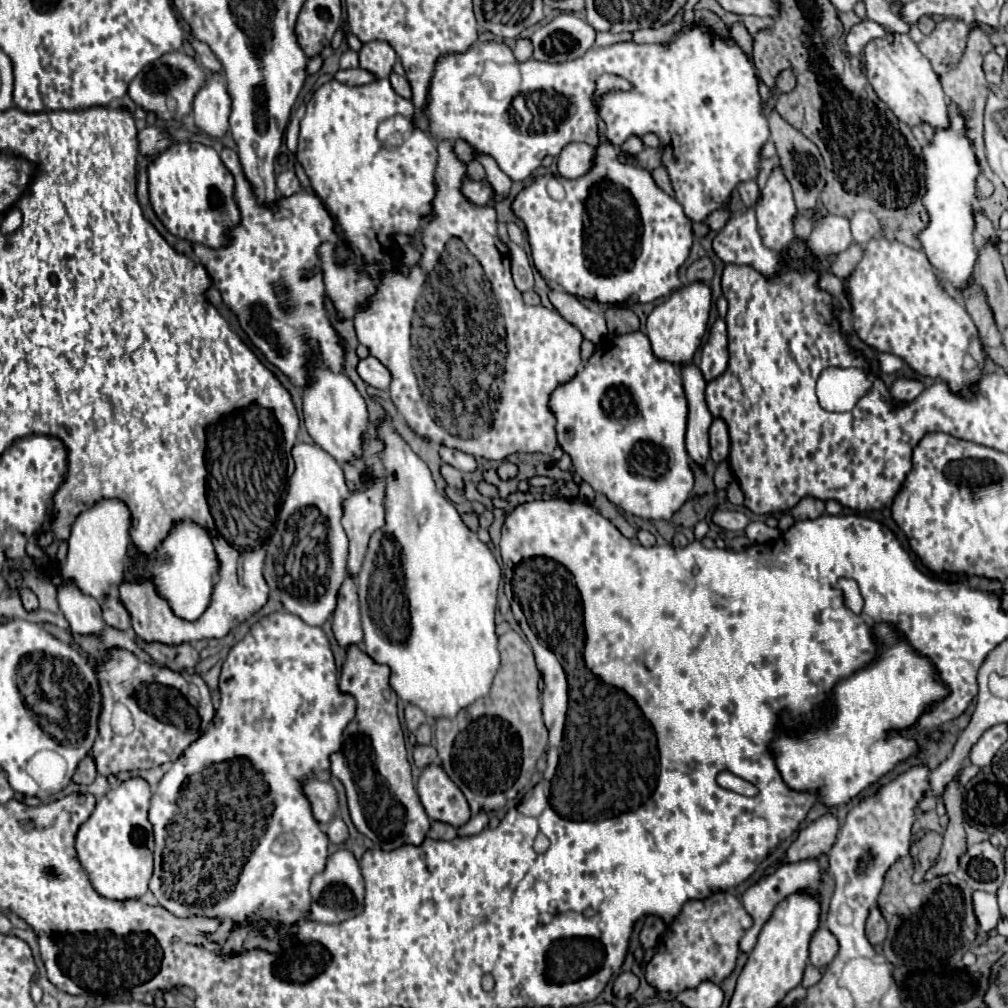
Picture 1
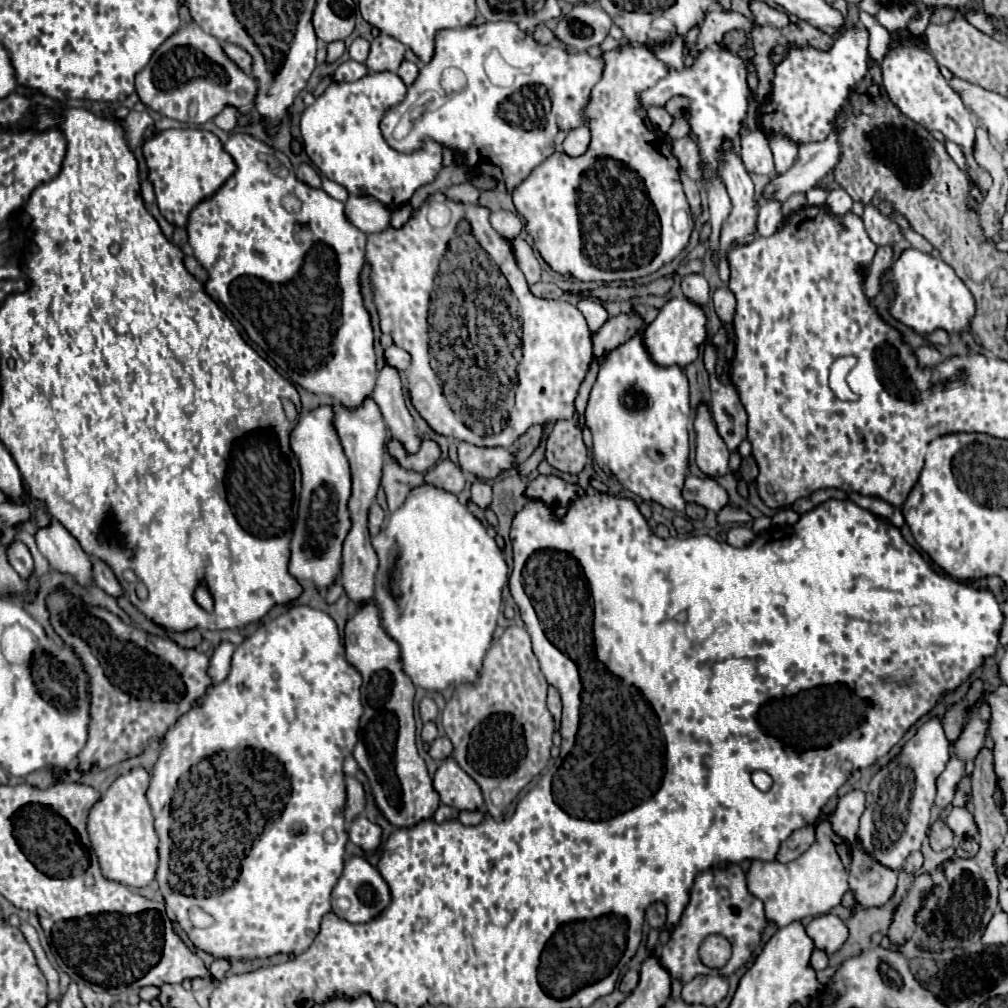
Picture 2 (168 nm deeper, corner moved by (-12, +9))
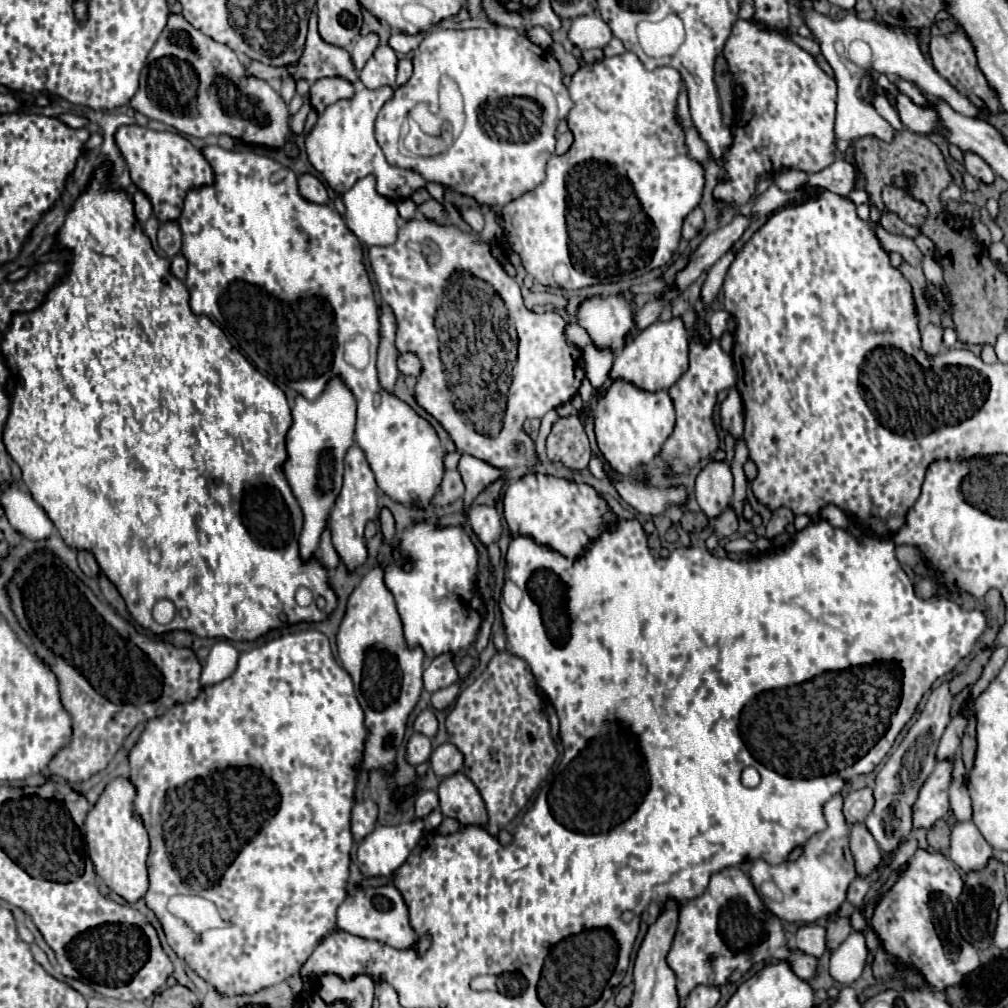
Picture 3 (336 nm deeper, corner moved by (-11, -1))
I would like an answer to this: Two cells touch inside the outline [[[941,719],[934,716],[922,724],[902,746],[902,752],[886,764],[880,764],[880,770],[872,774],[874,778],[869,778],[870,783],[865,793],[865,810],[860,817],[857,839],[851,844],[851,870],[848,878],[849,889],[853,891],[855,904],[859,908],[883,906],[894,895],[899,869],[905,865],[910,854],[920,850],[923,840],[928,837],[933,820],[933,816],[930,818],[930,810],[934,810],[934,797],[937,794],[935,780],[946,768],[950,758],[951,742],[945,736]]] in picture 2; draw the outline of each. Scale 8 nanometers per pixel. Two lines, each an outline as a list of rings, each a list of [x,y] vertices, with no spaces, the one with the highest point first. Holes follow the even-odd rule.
[[[934,716],[922,724],[902,746],[900,754],[878,766],[880,770],[872,774],[874,778],[870,776],[866,787],[865,810],[860,817],[857,839],[875,860],[897,873],[908,856],[920,850],[933,820],[930,810],[934,810],[937,794],[935,780],[950,758],[951,742],[945,736],[941,719]]]
[[[859,839],[853,841],[851,848],[851,870],[848,882],[849,889],[853,891],[854,899],[856,899],[855,904],[859,908],[883,906],[897,889],[897,872],[875,860],[865,848],[862,848]]]

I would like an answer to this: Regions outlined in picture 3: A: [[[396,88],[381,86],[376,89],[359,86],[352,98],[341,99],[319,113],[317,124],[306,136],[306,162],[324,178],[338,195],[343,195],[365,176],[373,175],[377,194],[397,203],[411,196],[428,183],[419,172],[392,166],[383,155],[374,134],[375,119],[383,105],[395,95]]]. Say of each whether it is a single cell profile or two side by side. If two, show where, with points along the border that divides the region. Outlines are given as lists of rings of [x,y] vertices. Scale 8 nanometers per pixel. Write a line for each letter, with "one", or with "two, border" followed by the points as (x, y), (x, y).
A: one

